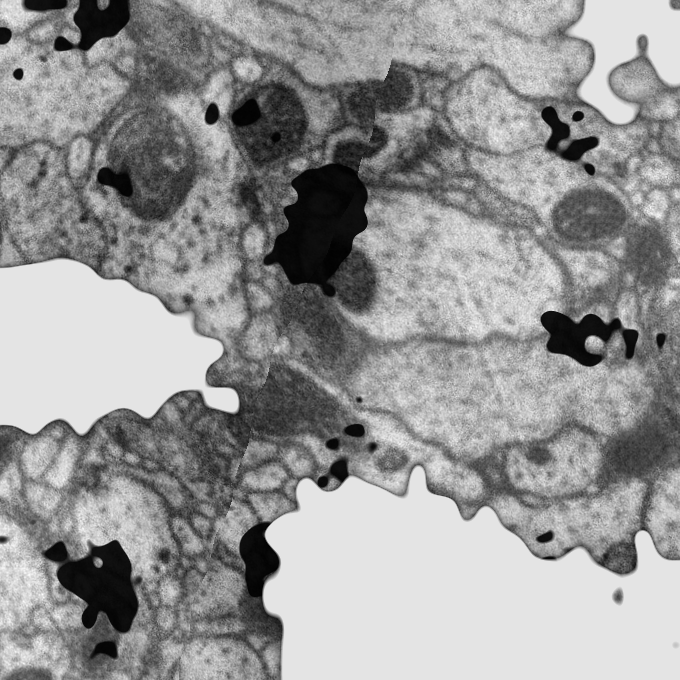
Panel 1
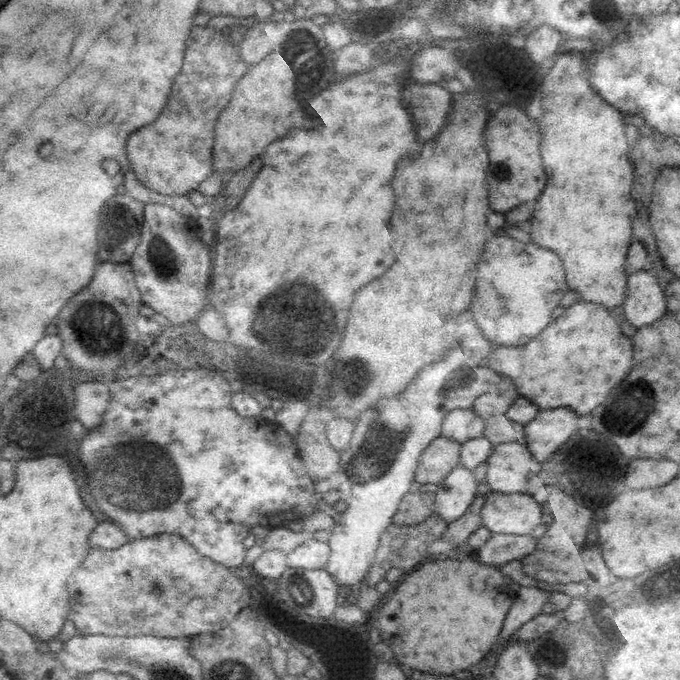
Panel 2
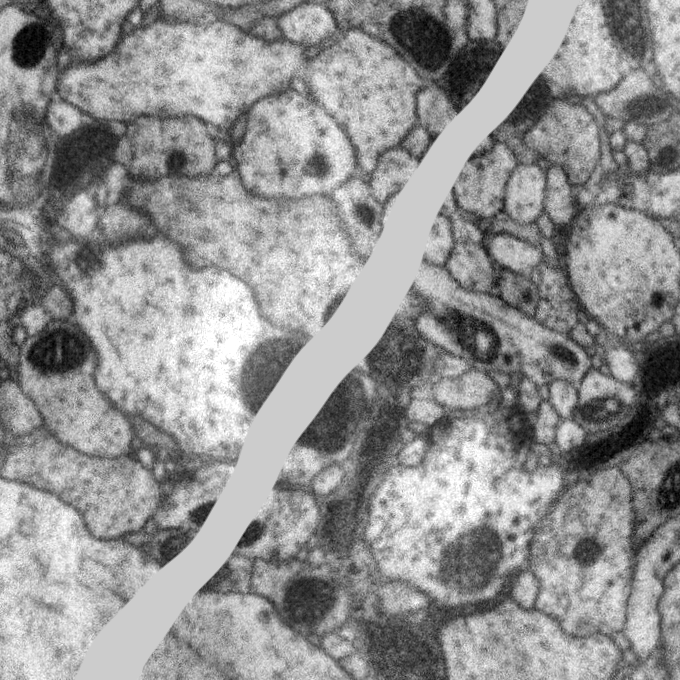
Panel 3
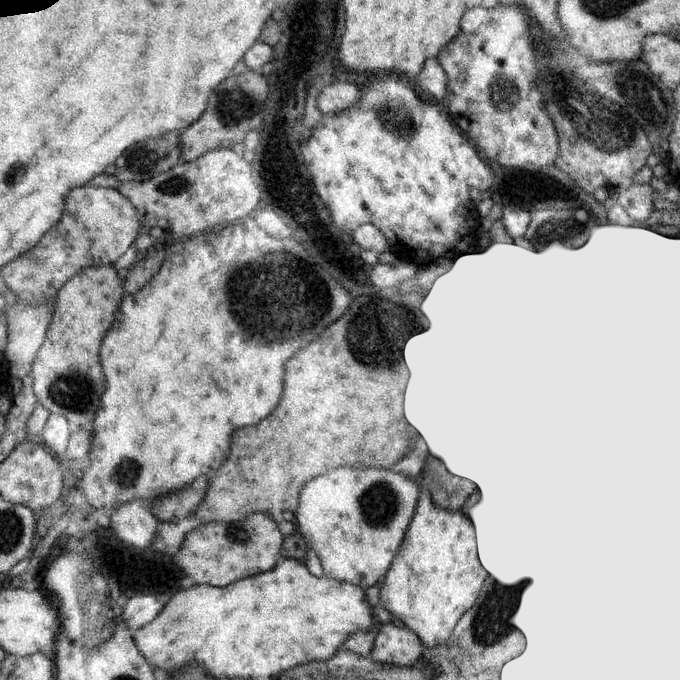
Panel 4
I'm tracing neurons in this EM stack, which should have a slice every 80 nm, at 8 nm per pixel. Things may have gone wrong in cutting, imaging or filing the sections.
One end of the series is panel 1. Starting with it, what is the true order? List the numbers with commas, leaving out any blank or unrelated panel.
1, 2, 3, 4

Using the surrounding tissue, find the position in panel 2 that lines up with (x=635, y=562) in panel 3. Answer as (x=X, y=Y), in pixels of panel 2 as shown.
(x=145, y=639)

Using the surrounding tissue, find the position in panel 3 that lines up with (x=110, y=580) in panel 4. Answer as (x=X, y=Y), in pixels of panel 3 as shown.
(x=49, y=159)

